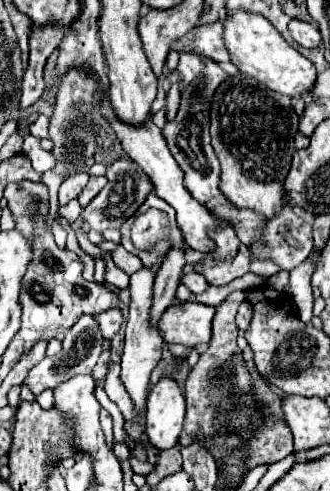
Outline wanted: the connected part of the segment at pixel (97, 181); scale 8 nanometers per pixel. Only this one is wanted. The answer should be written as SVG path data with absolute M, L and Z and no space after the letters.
M90 177L90 181L88 181L88 185L84 187L84 191L78 195L80 205L86 207L86 205L100 193L100 189L102 189L104 185L106 185L106 177Z

